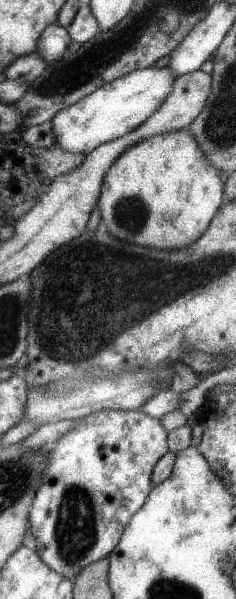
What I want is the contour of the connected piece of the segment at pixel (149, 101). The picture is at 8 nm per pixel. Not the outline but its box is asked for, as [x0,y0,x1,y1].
[51,65,177,155]

